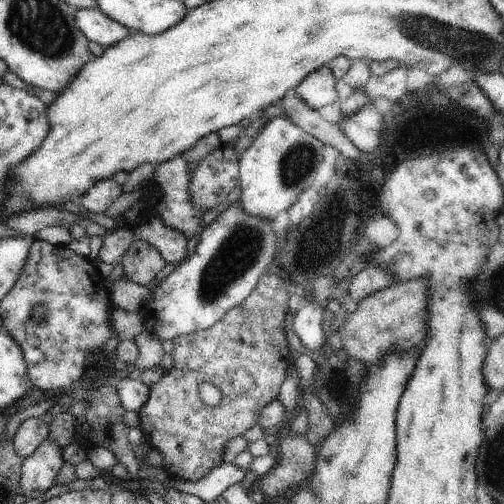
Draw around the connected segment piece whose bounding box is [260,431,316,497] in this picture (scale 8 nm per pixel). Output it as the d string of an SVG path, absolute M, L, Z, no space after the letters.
M284 433L279 441L280 452L275 465L264 474L260 488L266 497L284 492L292 484L302 484L314 470L314 448L302 433Z

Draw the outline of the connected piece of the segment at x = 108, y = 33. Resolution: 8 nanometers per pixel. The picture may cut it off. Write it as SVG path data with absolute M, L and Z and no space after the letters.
M87 8L75 12L75 23L88 41L96 42L105 49L116 44L130 30L110 20L100 9Z

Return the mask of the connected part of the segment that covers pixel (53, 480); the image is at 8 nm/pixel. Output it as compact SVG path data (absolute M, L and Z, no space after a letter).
M48 437L22 463L20 487L27 500L46 494L54 485L58 485L58 471L62 468L63 448Z

